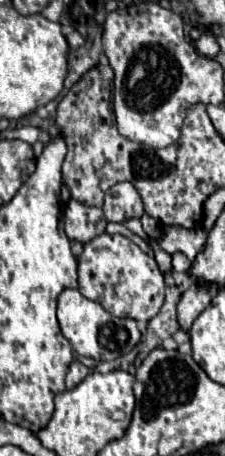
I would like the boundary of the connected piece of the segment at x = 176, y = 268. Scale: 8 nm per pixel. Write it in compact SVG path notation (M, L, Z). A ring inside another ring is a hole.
M176 252L171 255L172 257L172 272L173 273L182 273L189 270L191 266L191 261L181 252Z

